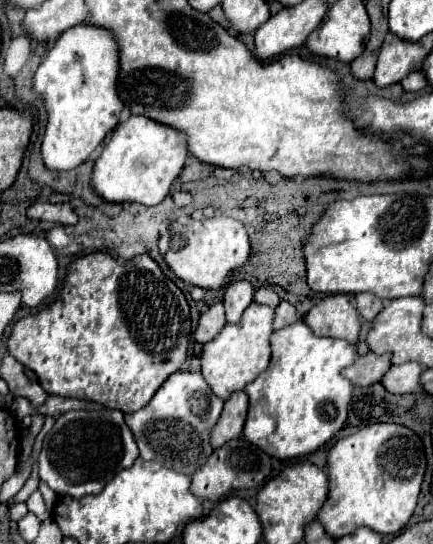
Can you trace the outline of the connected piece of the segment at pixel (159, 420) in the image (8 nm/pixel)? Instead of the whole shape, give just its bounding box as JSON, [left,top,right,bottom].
[125,371,223,475]

